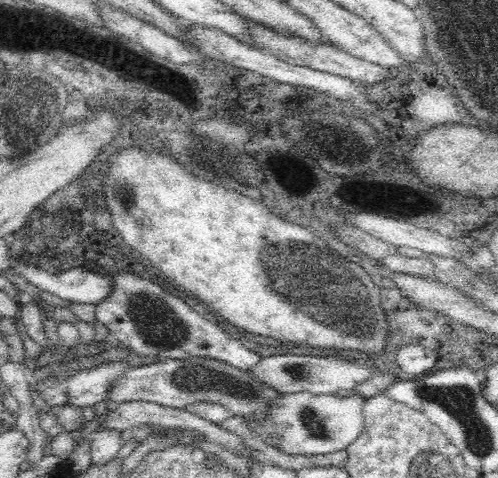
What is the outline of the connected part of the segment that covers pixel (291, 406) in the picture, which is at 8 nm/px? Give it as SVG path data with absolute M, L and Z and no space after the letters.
M296 392L281 395L271 406L268 408L270 417L264 420L262 425L257 425L253 422L253 417L250 418L253 430L269 444L275 444L275 437L271 434L278 436L278 446L284 448L286 454L329 454L329 452L337 452L337 450L346 449L354 440L357 440L364 431L364 416L362 413L363 402L365 397L362 396L349 396L337 397L334 394L320 394L316 395L311 392Z

